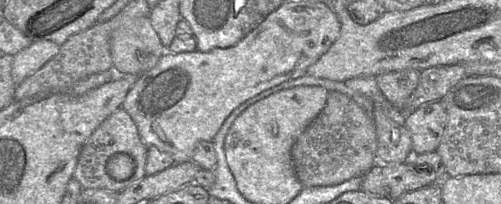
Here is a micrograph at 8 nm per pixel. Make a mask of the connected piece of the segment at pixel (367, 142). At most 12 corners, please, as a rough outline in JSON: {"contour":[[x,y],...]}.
{"contour":[[347,95],[291,149],[304,187],[362,177],[377,162],[372,118]]}

